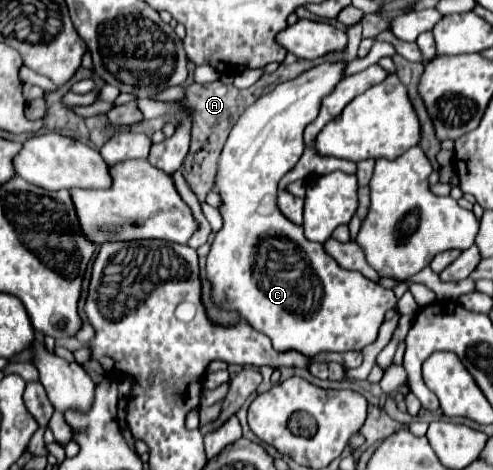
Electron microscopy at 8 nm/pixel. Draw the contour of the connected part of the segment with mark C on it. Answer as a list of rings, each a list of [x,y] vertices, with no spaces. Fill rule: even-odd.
[[[321,63],[259,97],[231,129],[215,175],[215,189],[219,189],[223,199],[219,211],[225,221],[207,257],[207,277],[213,285],[215,301],[225,309],[233,307],[251,327],[265,333],[277,351],[297,351],[307,357],[321,351],[363,351],[363,347],[375,341],[385,311],[397,305],[391,289],[373,283],[359,271],[341,269],[323,251],[321,243],[309,243],[301,227],[289,223],[289,219],[277,211],[277,183],[303,155],[303,131],[317,117],[321,97],[329,95],[343,79],[343,69],[343,63]]]

